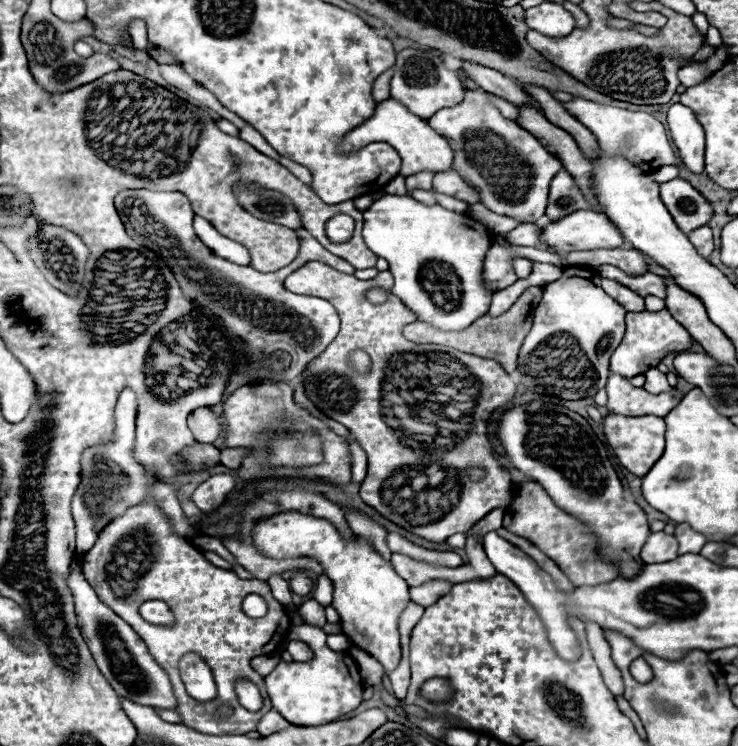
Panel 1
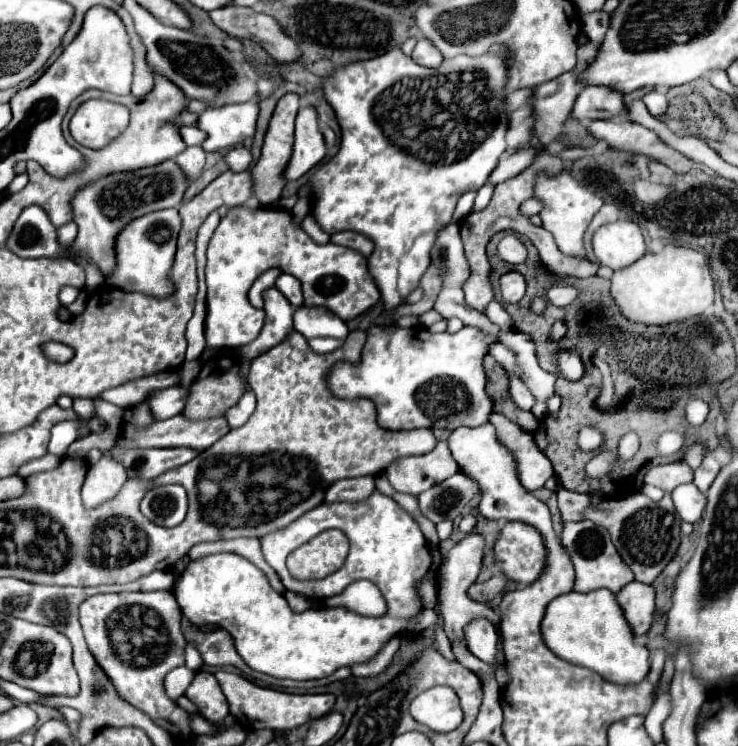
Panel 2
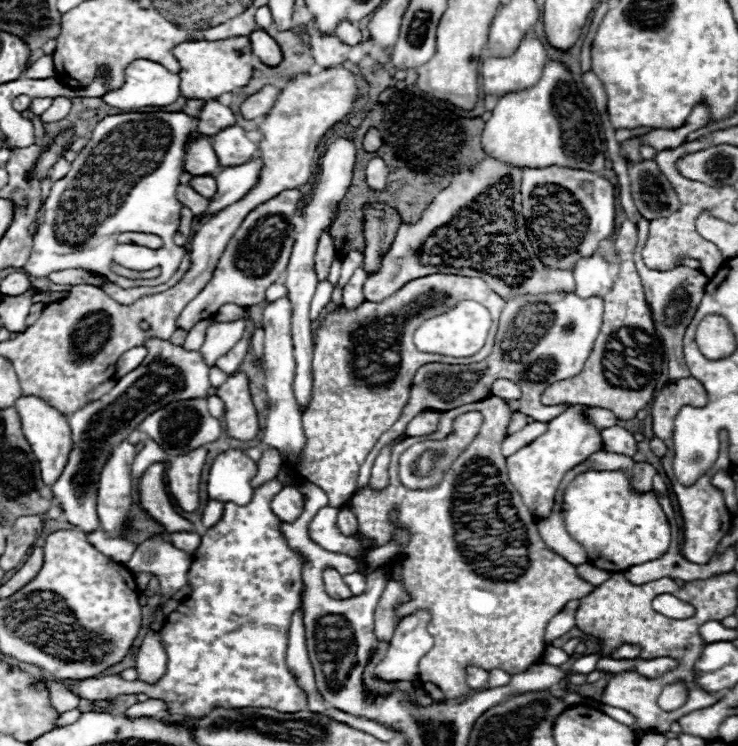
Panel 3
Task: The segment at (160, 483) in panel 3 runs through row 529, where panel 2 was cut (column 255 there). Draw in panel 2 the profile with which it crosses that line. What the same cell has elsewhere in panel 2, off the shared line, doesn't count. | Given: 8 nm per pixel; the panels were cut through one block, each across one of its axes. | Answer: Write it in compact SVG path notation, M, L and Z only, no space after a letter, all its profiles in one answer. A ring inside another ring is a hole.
M284 94L278 104L276 104L276 110L272 114L272 120L270 120L270 126L268 126L268 132L264 136L264 146L262 146L262 156L260 160L256 162L256 166L250 170L250 176L252 176L252 184L254 184L254 194L256 198L260 200L260 204L274 204L278 202L280 198L280 192L286 184L286 178L284 178L284 172L286 172L286 166L292 158L292 144L294 144L294 118L298 114L298 108L300 108L300 96L298 94Z

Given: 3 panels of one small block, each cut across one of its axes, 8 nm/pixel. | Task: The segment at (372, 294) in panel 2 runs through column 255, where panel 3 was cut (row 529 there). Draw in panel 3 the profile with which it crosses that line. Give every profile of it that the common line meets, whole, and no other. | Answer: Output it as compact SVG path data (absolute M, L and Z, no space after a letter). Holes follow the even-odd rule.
M274 478L256 488L250 504L246 506L226 502L220 522L202 536L188 572L192 594L180 602L180 606L166 618L162 628L162 644L168 654L168 668L156 684L146 684L140 680L126 681L120 676L104 676L88 678L82 680L78 688L68 688L80 698L88 700L114 700L122 694L144 692L150 698L164 700L166 710L180 716L206 716L206 712L212 712L214 708L272 708L276 712L300 712L306 708L306 696L286 666L288 628L292 614L300 608L300 594L304 590L304 562L288 546L280 530L282 520L270 510L270 500L280 490L282 484ZM332 506L320 508L316 512L316 516L312 518L312 522L308 524L308 536L312 542L316 542L324 550L356 558L364 548L356 538L344 536L338 530L338 526L336 526L337 516L338 510Z

